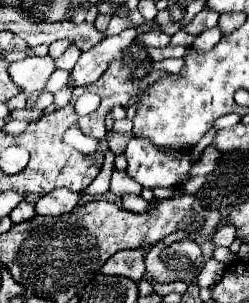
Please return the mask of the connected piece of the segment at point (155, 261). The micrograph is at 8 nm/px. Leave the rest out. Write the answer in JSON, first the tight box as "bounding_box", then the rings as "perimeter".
{"bounding_box":[145,238,203,282],"perimeter":[[[191,238],[173,242],[171,246],[155,244],[145,254],[147,272],[157,282],[193,282],[203,270],[203,252],[199,244]]]}

